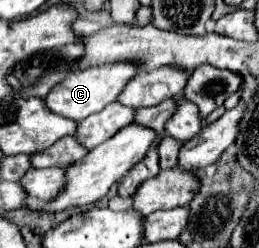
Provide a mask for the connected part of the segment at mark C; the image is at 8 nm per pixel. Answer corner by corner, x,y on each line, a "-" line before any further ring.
120,61
120,63
110,63
110,65
100,65
100,67
88,67
84,71
76,71
70,73
62,83
58,83
44,99
44,103
48,105
48,111
58,113
62,117
68,117
72,121
82,121
92,113
102,111
108,103
116,101
116,97
120,95
120,91
124,89
124,85
138,73
138,67
134,63
128,61

